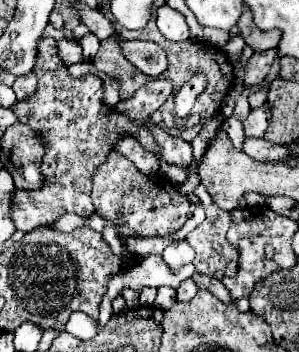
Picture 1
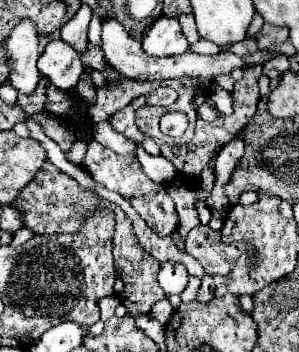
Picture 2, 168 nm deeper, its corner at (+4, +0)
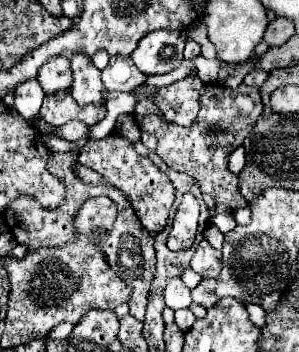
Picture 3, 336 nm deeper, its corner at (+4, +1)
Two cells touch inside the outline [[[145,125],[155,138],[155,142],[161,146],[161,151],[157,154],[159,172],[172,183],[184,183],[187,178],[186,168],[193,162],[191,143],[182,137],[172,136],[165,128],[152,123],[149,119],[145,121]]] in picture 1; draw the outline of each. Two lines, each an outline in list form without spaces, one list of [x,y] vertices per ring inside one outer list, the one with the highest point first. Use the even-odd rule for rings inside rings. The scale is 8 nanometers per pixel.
[[[149,119],[145,121],[145,125],[155,138],[155,142],[161,146],[161,151],[157,154],[158,159],[181,168],[190,166],[193,162],[191,143],[186,142],[182,137],[172,136],[165,128],[152,123]]]
[[[159,159],[159,172],[161,172],[162,176],[168,178],[172,183],[184,183],[187,178],[186,168],[168,164],[168,162],[161,159]]]

